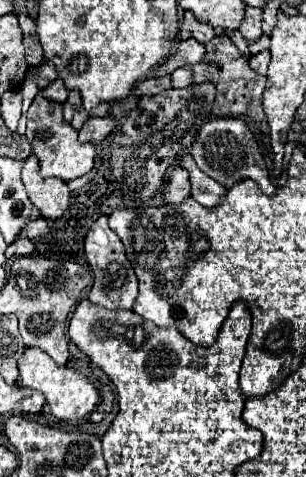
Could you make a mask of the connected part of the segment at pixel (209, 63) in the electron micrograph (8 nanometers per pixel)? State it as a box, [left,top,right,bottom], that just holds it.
[171,35,269,133]

